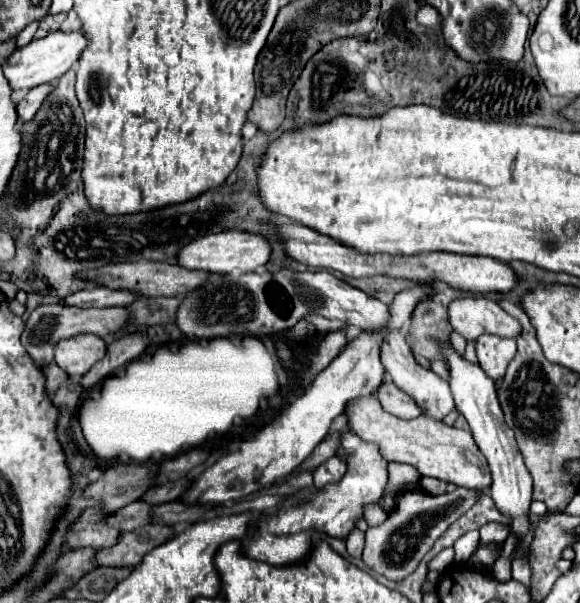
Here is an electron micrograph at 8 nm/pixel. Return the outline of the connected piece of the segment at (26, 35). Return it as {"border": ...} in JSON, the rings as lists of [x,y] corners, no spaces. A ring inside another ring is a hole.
{"border":[[[36,20],[36,22],[30,22],[20,34],[18,34],[18,40],[16,40],[16,44],[18,46],[24,46],[24,44],[28,44],[30,40],[32,40],[32,36],[34,36],[34,32],[38,30],[38,26],[40,26],[40,20]]]}

